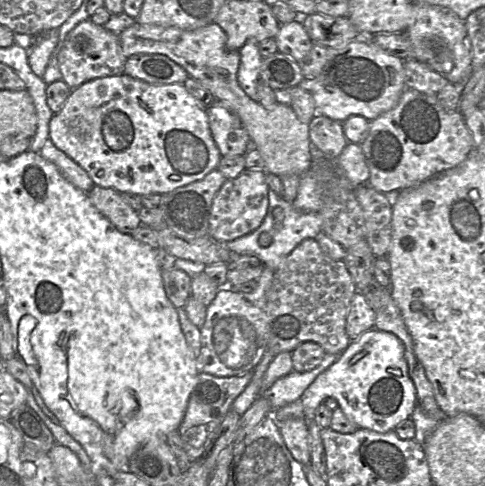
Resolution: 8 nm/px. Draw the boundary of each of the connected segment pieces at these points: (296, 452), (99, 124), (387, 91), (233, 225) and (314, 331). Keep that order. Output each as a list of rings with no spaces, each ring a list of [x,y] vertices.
[[[292,418],[279,422],[278,427],[290,453],[304,467],[310,465],[311,453],[308,431],[304,418]]]
[[[126,74],[97,78],[72,89],[61,111],[54,114],[50,120],[49,138],[59,150],[63,151],[88,173],[96,186],[111,188],[118,193],[131,193],[139,196],[166,194],[179,187],[201,180],[208,173],[218,168],[222,157],[213,139],[206,109],[187,91],[183,84],[151,84]]]
[[[373,35],[363,36],[342,46],[327,47],[327,62],[321,73],[313,80],[305,82],[313,96],[317,114],[327,116],[340,123],[353,115],[363,116],[372,121],[397,105],[406,89],[404,60],[376,46],[371,42],[372,37]]]
[[[246,169],[236,178],[227,179],[212,202],[209,237],[217,242],[228,242],[257,229],[268,212],[269,189],[265,170]]]
[[[315,238],[303,240],[274,271],[271,286],[266,293],[267,350],[275,356],[281,352],[292,353],[300,344],[311,341],[322,346],[326,354],[340,355],[351,341],[346,332],[346,321],[356,292],[355,282],[344,260],[334,260],[325,254]]]

